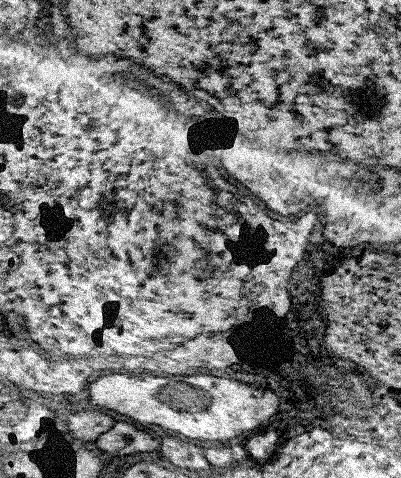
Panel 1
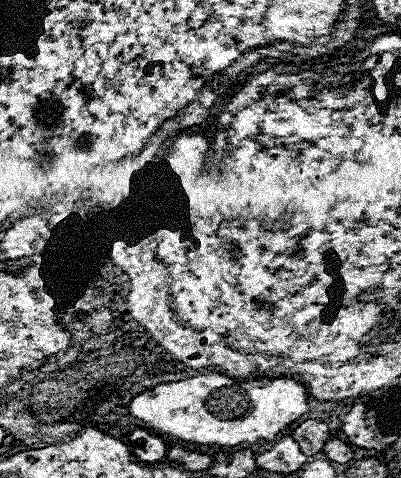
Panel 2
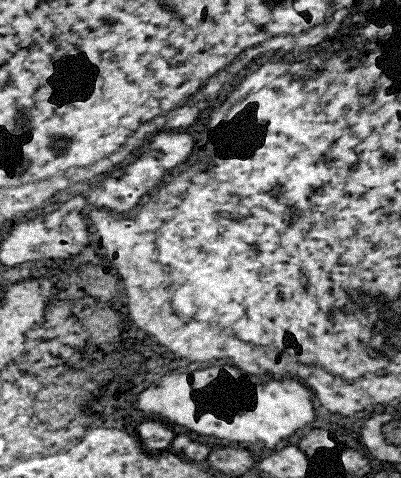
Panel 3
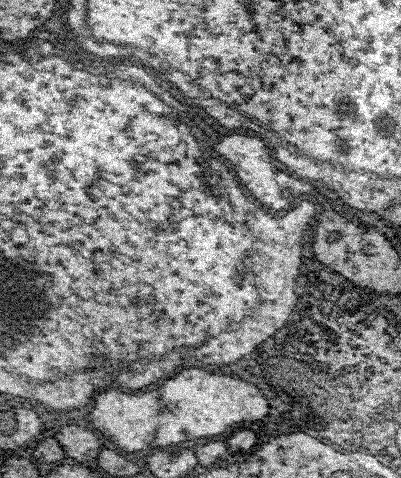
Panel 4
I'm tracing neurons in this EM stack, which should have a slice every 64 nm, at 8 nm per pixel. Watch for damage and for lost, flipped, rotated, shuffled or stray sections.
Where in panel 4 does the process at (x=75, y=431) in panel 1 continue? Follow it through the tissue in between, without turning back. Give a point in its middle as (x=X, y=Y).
(x=82, y=445)

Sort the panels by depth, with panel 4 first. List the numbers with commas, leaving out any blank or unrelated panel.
4, 3, 2, 1

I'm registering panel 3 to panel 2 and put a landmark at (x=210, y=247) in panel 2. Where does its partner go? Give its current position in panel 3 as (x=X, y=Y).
(x=227, y=239)

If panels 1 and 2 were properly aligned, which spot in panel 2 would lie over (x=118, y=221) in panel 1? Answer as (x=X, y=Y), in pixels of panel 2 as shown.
(x=273, y=226)

